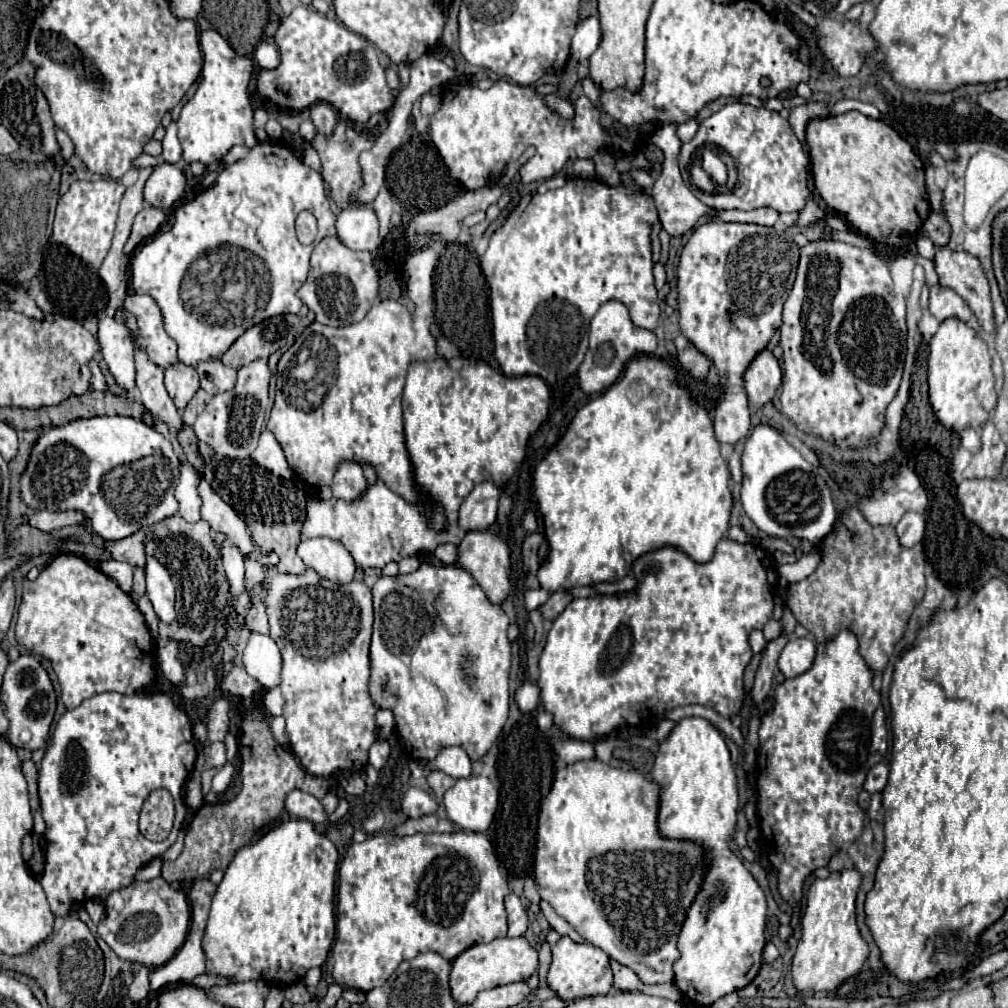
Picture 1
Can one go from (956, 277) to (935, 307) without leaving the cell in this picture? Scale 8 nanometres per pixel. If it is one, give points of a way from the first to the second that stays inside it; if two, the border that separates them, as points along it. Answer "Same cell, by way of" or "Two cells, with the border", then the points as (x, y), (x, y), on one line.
Two cells, with the border (940, 284), (944, 287), (949, 287), (966, 301), (972, 310), (974, 321)

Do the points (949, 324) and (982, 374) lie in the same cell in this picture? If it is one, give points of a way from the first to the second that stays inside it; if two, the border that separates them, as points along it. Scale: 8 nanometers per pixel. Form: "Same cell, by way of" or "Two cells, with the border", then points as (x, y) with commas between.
Same cell, by way of (964, 363), (975, 377)

